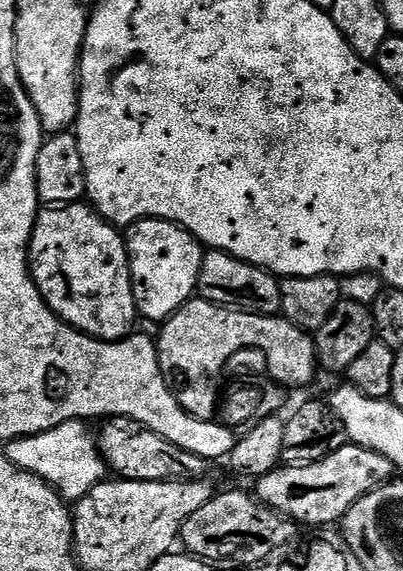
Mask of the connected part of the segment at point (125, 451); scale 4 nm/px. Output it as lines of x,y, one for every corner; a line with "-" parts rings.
111,418
99,430
99,445
103,451
105,465
114,475
127,482
195,482
206,477
211,466
210,459
200,458
179,444
171,444
151,428
130,418

